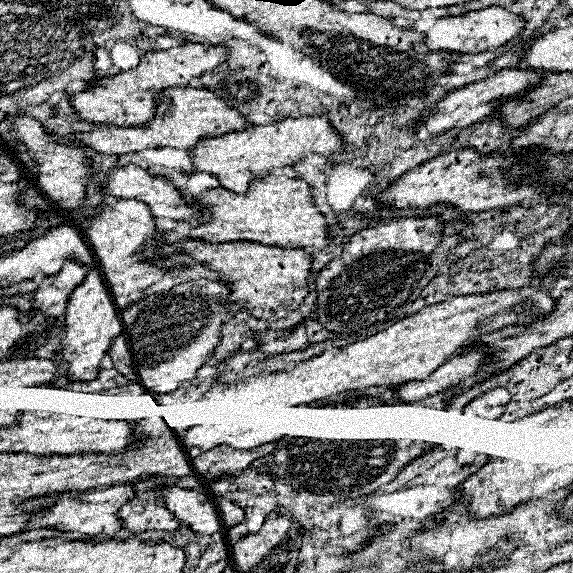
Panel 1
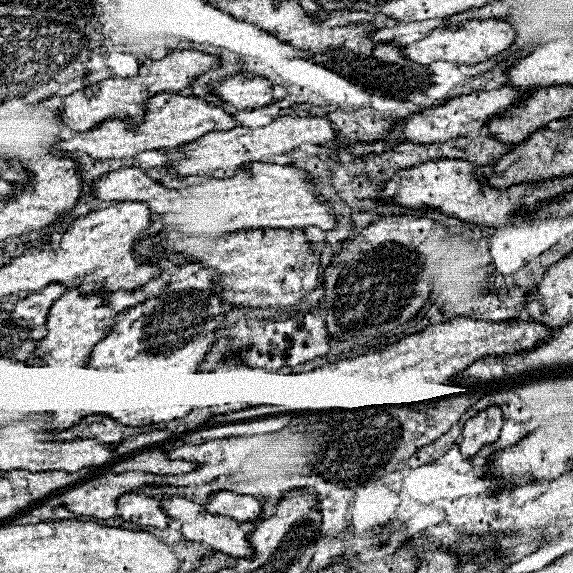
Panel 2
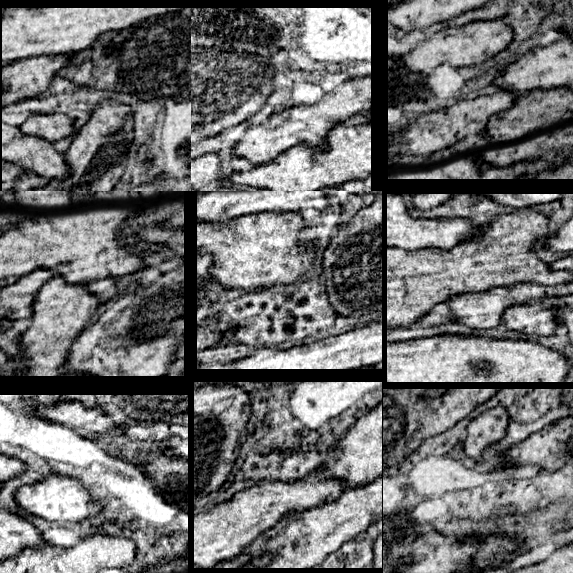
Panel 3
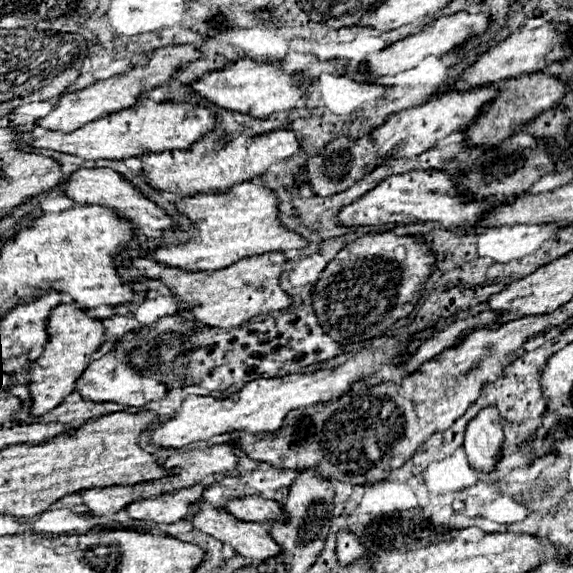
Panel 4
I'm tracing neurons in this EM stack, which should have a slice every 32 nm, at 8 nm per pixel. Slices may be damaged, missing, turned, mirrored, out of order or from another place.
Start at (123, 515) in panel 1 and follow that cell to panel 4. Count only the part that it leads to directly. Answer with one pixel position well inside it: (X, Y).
(169, 508)

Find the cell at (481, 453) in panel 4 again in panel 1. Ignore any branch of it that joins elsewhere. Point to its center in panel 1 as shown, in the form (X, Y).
(488, 408)

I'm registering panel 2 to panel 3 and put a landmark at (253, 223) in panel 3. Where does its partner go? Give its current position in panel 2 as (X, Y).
(246, 239)

